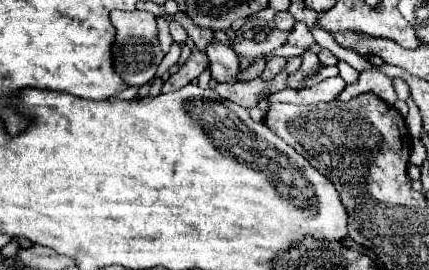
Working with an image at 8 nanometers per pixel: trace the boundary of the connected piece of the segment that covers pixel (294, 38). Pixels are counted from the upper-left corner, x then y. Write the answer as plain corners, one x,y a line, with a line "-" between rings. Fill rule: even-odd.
296,22
294,28
290,30
288,34
288,44
294,44
298,48
308,48
310,44
314,44
314,38
312,38
312,32
308,30
308,26
304,22

